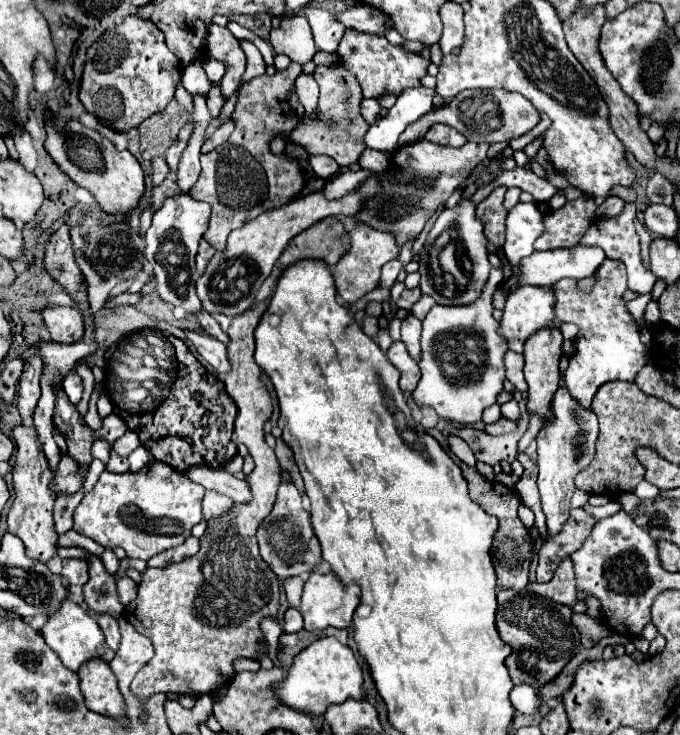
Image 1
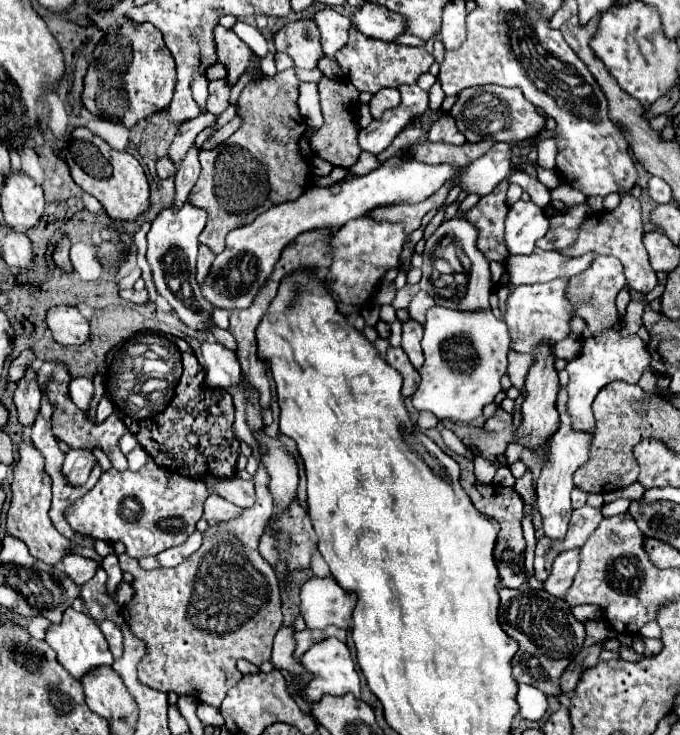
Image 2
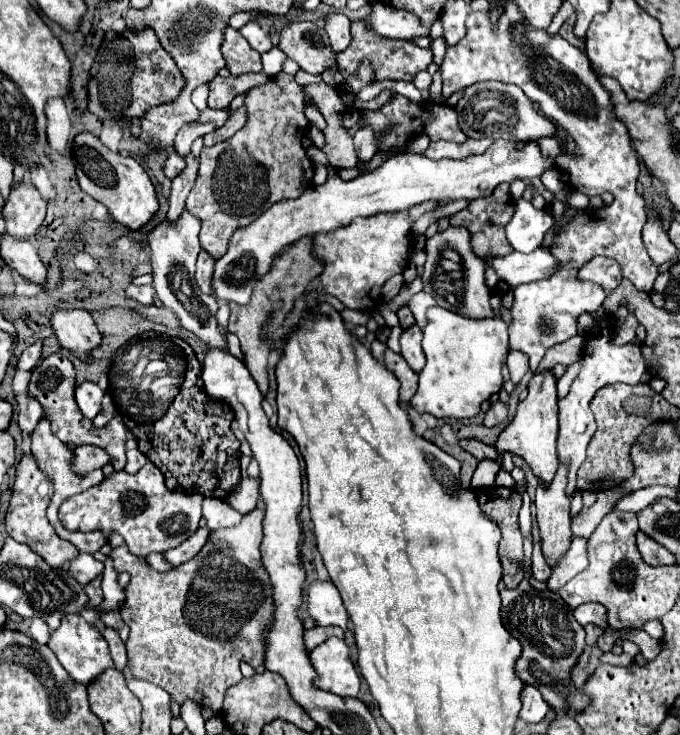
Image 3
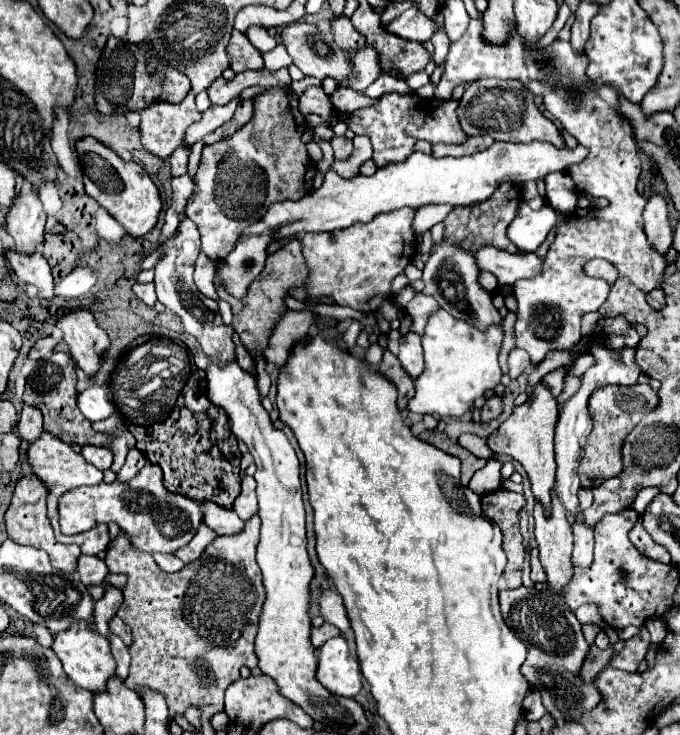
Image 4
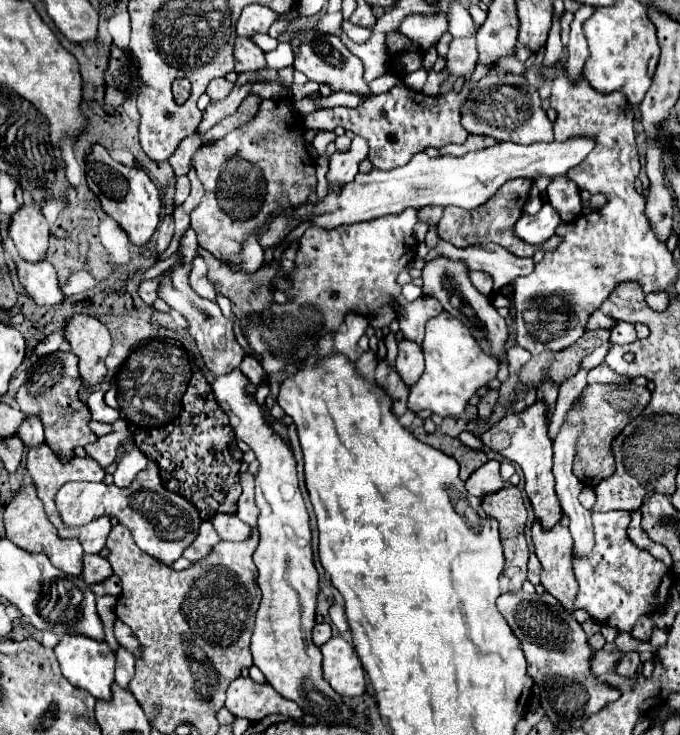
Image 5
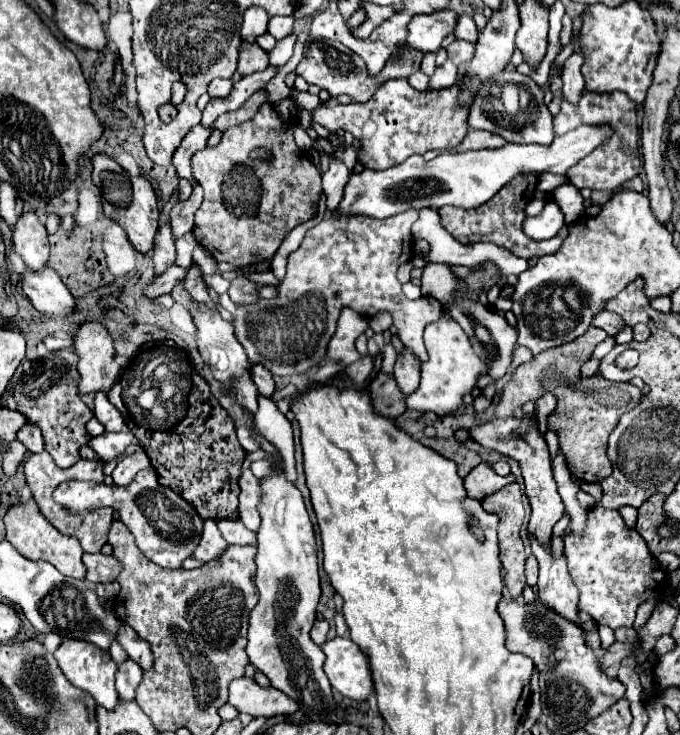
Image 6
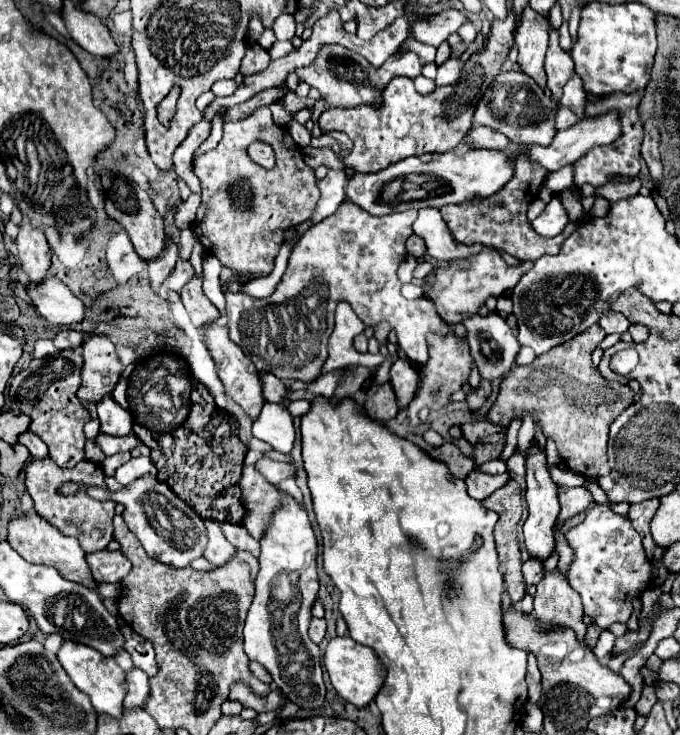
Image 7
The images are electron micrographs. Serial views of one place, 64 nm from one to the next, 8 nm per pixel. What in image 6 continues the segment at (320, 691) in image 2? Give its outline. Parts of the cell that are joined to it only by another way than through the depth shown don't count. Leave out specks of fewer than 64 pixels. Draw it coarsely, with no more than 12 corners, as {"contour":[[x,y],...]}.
{"contour":[[334,638],[322,650],[332,688],[366,700],[372,676],[360,648]]}

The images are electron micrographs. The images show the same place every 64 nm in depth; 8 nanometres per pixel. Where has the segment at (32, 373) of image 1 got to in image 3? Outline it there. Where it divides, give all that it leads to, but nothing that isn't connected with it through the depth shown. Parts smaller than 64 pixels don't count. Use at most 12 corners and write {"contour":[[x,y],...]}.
{"contour":[[16,394],[18,426],[32,432],[44,414],[40,402]]}

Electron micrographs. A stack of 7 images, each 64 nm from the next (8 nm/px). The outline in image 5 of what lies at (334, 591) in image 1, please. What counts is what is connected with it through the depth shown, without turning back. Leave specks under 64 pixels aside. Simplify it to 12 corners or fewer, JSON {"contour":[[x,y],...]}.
{"contour":[[330,604],[332,626],[342,634],[348,630],[348,620],[342,604]]}

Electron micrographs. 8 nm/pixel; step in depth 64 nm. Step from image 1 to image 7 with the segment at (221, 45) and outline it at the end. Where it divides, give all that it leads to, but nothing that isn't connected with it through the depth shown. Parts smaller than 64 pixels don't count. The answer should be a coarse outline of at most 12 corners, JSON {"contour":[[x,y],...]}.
{"contour":[[258,44],[246,48],[240,74],[250,76],[271,62],[267,50]]}

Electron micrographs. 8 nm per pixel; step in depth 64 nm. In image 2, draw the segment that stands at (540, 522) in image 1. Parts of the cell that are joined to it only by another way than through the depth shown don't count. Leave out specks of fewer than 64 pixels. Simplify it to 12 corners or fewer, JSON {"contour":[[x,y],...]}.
{"contour":[[532,472],[516,480],[514,490],[536,510]]}

